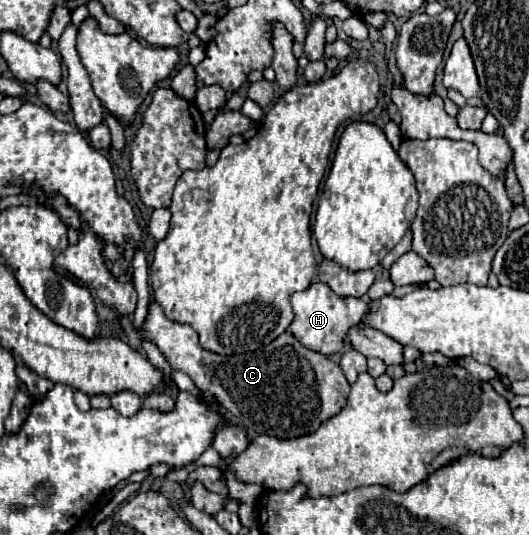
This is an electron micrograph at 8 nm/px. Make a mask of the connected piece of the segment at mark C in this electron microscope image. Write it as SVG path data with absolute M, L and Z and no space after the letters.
M153 301L147 307L141 331L143 339L159 347L173 371L187 373L197 389L211 393L233 419L247 427L251 437L265 433L279 439L291 439L313 433L347 403L349 383L339 363L303 347L289 329L255 353L223 357L201 349L199 335L189 325L169 321L161 305Z

